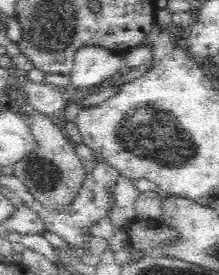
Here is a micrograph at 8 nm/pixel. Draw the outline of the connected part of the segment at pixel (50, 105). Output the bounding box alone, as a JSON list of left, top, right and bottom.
[17,75,67,114]

